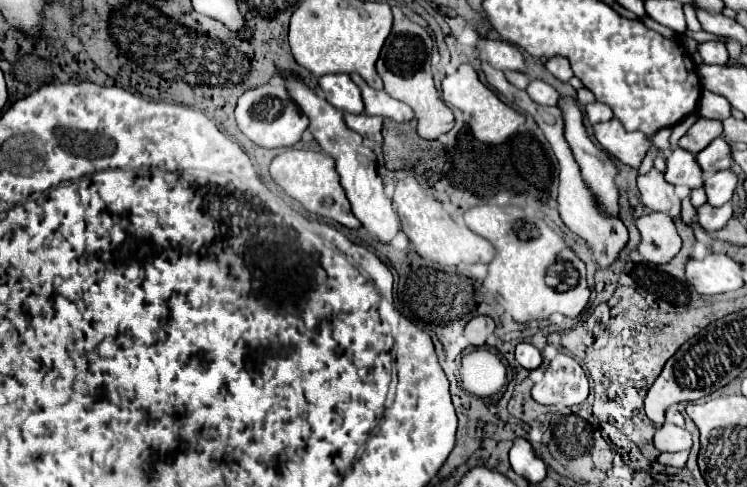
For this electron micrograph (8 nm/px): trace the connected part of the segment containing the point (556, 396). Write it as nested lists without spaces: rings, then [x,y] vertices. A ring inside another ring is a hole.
[[[557,354],[545,370],[545,378],[533,386],[539,404],[581,404],[589,396],[589,376],[579,362],[567,354]]]

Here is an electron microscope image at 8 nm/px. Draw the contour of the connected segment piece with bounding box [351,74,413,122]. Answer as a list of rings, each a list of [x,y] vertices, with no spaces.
[[[351,74],[353,82],[361,88],[363,92],[363,102],[365,102],[365,114],[369,116],[383,116],[383,118],[391,118],[395,122],[409,122],[413,118],[413,110],[401,102],[395,100],[393,96],[389,96],[385,90],[375,90],[369,84],[365,84],[365,80],[359,74]]]

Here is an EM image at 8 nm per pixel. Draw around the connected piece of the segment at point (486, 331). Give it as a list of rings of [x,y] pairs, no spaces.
[[[475,316],[465,326],[465,336],[471,346],[483,346],[487,336],[491,336],[495,330],[495,322],[491,316]]]

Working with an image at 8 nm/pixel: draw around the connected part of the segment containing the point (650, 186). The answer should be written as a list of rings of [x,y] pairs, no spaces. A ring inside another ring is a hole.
[[[651,168],[647,174],[637,176],[637,186],[641,192],[641,202],[657,212],[667,212],[671,218],[679,216],[681,200],[675,194],[675,186],[667,184],[663,172]]]

